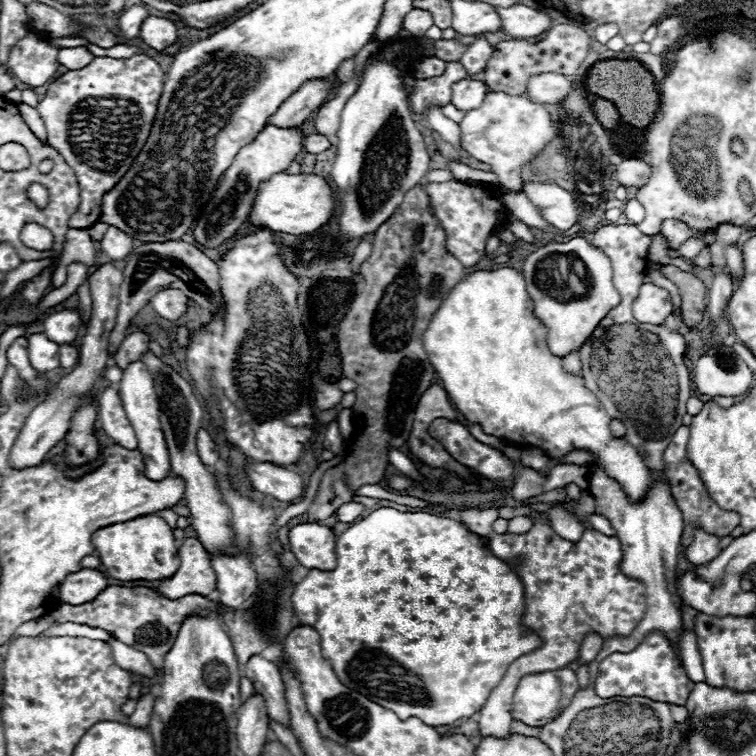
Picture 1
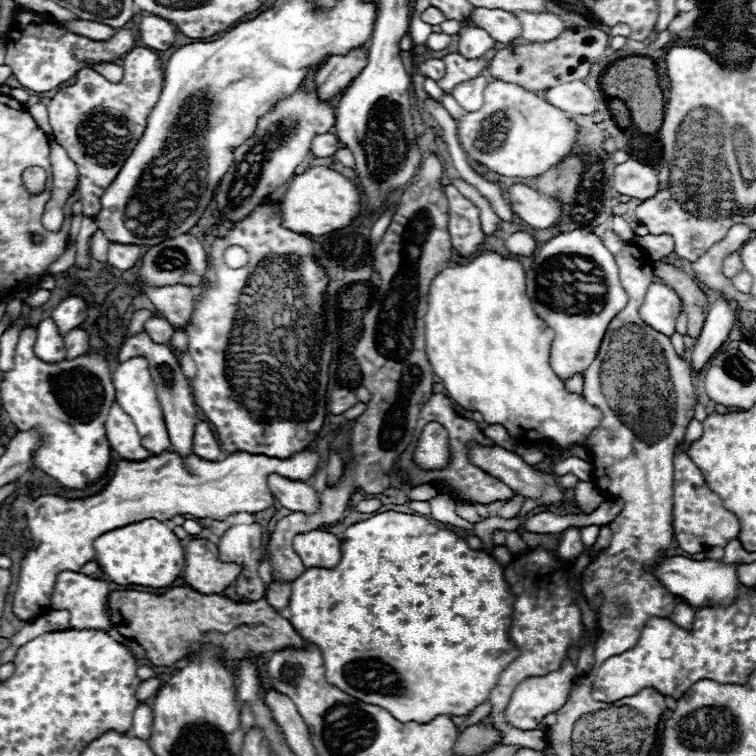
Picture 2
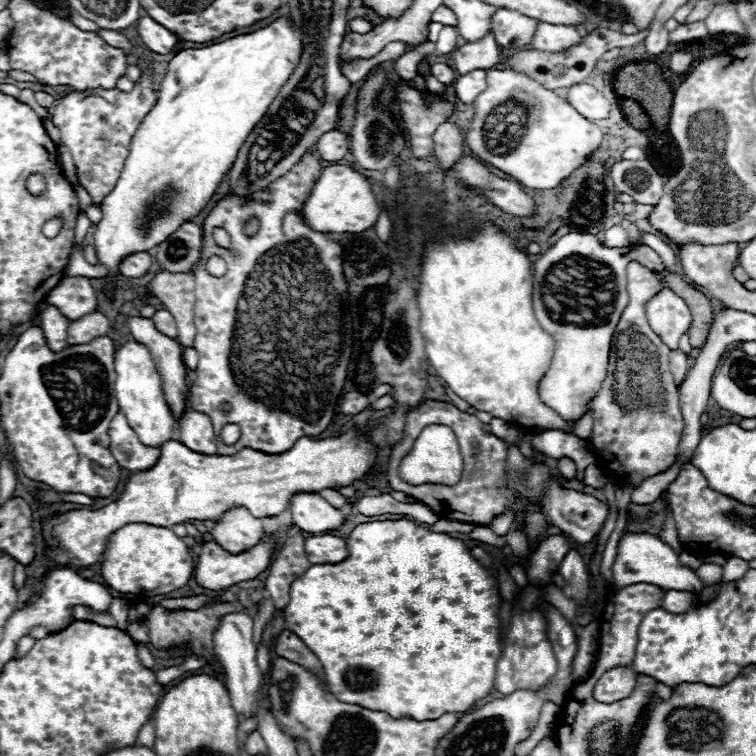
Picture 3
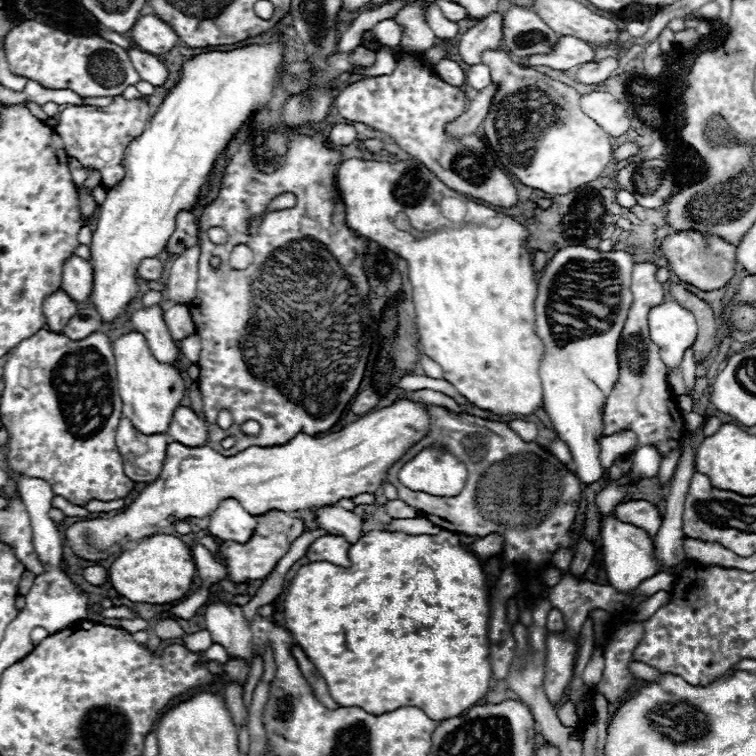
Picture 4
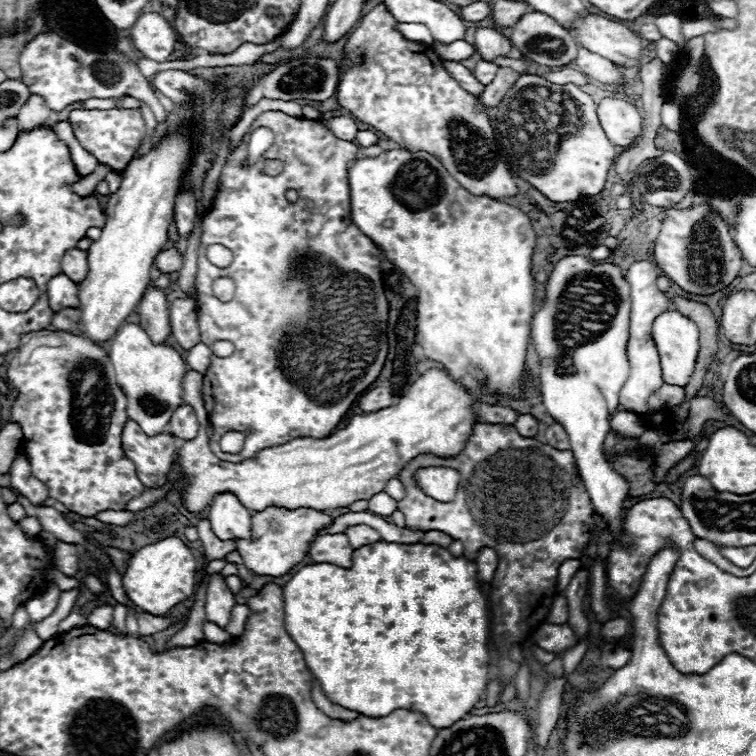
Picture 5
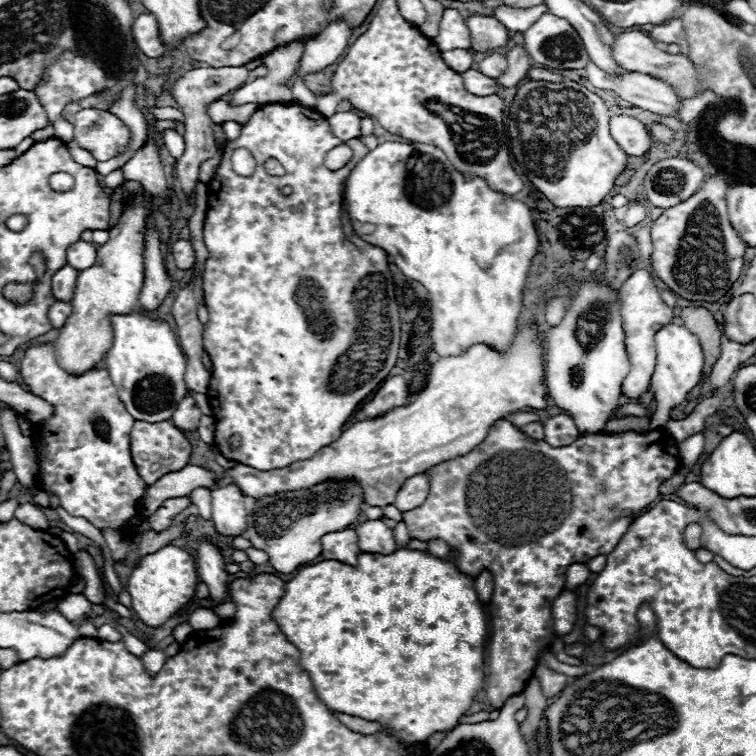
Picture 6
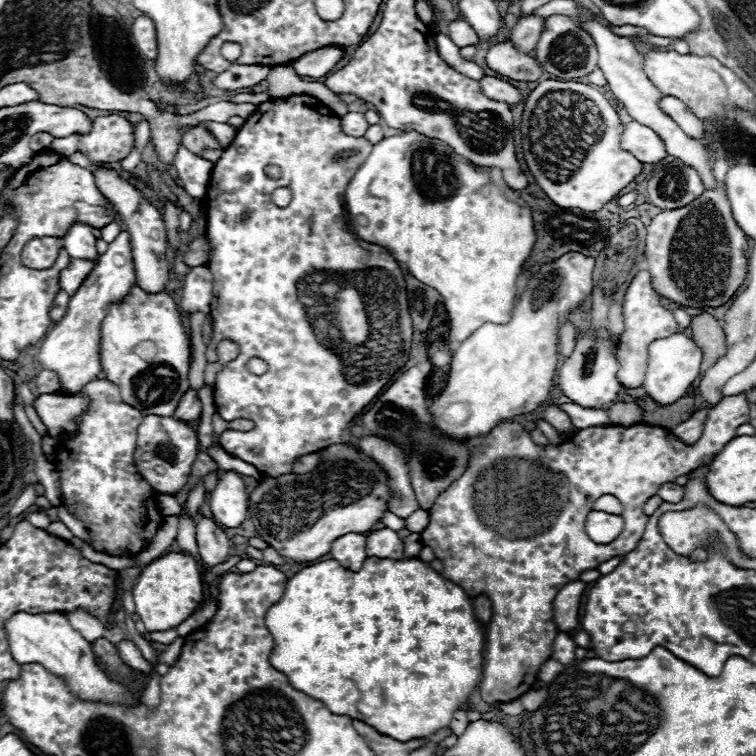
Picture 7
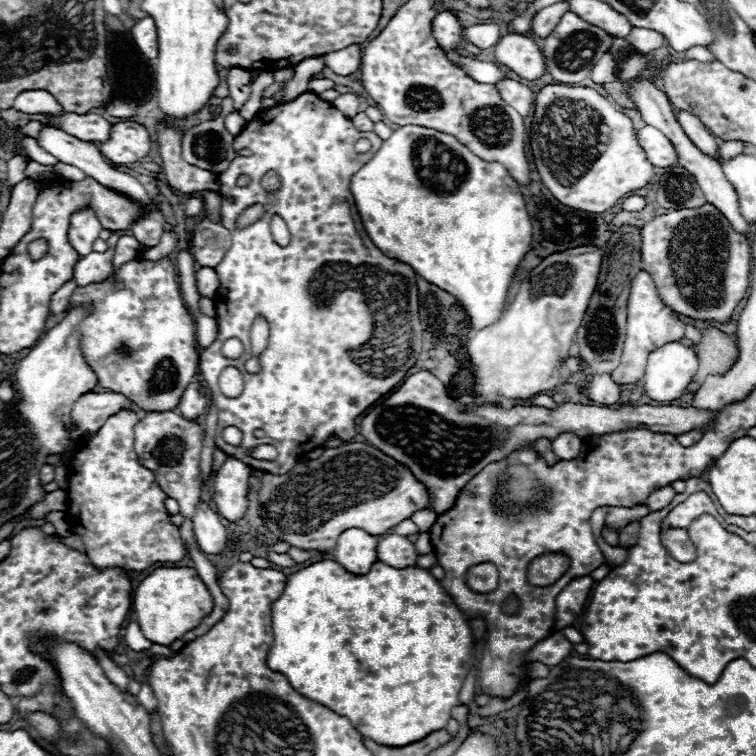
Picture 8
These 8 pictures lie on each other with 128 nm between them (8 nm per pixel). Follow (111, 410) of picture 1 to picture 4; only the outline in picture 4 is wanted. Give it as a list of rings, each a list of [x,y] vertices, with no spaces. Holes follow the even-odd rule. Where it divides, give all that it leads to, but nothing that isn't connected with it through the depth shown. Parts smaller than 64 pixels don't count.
[[[120,418],[116,446],[124,462],[124,472],[130,480],[148,484],[160,476],[168,446],[166,434],[144,436],[128,418]]]

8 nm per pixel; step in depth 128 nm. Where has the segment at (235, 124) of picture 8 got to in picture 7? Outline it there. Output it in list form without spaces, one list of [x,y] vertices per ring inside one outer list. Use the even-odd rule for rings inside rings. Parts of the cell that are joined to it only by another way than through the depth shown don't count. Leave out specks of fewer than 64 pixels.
[[[202,122],[200,126],[206,126],[216,136],[216,140],[220,140],[220,144],[224,144],[224,146],[230,146],[238,132],[234,126],[222,124],[222,122]]]

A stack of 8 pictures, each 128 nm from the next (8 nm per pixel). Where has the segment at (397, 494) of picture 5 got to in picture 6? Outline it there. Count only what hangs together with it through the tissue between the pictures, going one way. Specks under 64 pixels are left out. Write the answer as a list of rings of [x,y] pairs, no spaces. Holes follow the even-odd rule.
[[[418,474],[416,478],[410,478],[404,488],[400,490],[398,498],[396,498],[396,508],[400,512],[408,512],[418,508],[420,504],[424,504],[426,496],[430,492],[430,476],[428,474]]]

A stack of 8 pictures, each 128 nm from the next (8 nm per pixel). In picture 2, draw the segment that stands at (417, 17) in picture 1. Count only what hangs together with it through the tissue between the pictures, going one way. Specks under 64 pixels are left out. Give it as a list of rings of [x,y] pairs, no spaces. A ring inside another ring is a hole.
[[[430,6],[430,8],[422,14],[422,20],[424,20],[426,24],[430,24],[430,26],[438,26],[438,24],[442,24],[442,22],[446,20],[446,16],[444,16],[438,8]]]

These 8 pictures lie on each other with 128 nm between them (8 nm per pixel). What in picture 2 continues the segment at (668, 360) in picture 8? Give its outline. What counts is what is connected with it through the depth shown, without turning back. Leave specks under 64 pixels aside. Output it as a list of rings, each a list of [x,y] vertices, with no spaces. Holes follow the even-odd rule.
[[[652,284],[646,292],[644,304],[640,306],[642,320],[664,336],[676,332],[676,318],[682,312],[680,296],[666,284]]]

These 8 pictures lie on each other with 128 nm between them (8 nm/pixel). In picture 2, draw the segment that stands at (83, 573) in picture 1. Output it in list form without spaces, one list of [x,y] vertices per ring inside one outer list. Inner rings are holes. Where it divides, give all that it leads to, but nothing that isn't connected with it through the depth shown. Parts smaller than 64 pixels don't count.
[[[60,572],[56,576],[54,584],[54,594],[50,598],[50,608],[52,610],[70,610],[72,612],[72,628],[82,630],[112,630],[110,622],[110,612],[108,612],[108,582],[104,580],[94,580],[86,574],[80,572]]]

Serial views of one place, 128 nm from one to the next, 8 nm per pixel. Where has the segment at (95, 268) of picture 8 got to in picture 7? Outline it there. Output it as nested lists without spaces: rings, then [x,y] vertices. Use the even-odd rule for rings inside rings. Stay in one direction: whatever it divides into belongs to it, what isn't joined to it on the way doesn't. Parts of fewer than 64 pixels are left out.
[[[114,220],[108,226],[105,226],[104,228],[100,229],[101,230],[101,238],[105,240],[106,242],[110,243],[112,242],[116,236],[121,232],[121,225],[120,221]],[[72,258],[70,264],[60,272],[60,288],[66,290],[70,296],[82,286],[82,282],[88,278],[88,274],[94,270],[92,260],[76,260]]]

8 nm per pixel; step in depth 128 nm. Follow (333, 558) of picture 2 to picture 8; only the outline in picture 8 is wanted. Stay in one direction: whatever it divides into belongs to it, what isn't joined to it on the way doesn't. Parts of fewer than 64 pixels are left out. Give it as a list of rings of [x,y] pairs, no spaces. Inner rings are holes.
[[[352,528],[346,530],[334,548],[334,560],[344,564],[352,574],[364,574],[378,562],[378,536],[372,536],[364,530]]]

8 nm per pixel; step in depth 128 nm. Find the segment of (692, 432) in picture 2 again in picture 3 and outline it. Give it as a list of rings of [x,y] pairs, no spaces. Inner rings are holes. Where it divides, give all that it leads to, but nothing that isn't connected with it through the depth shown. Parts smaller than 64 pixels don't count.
[[[674,464],[668,472],[656,474],[652,478],[646,478],[643,483],[636,488],[632,495],[631,501],[635,504],[648,504],[654,502],[678,476],[678,464]]]

